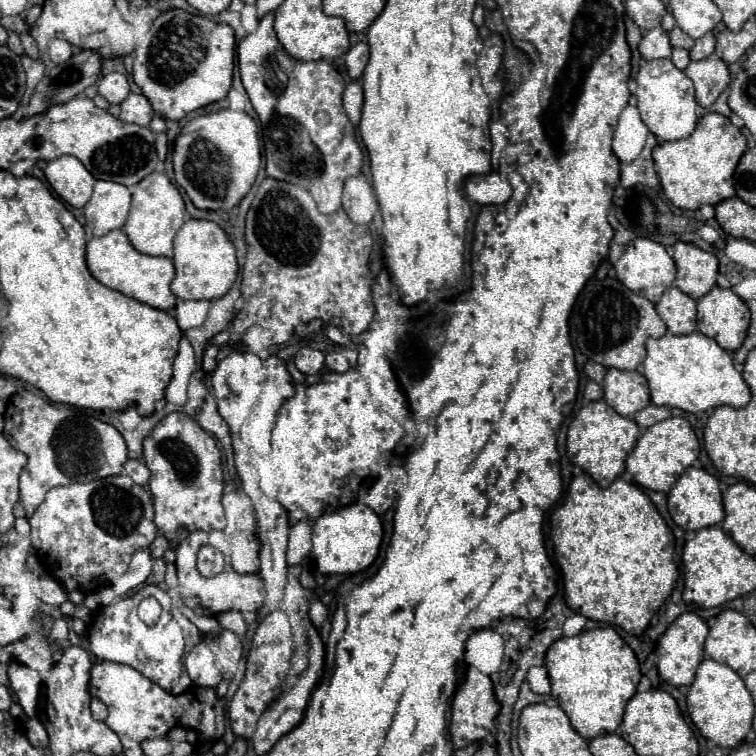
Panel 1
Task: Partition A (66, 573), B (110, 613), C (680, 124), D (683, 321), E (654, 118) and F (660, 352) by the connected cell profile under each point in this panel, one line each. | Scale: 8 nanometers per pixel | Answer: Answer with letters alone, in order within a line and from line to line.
A
B
C E
D
F

